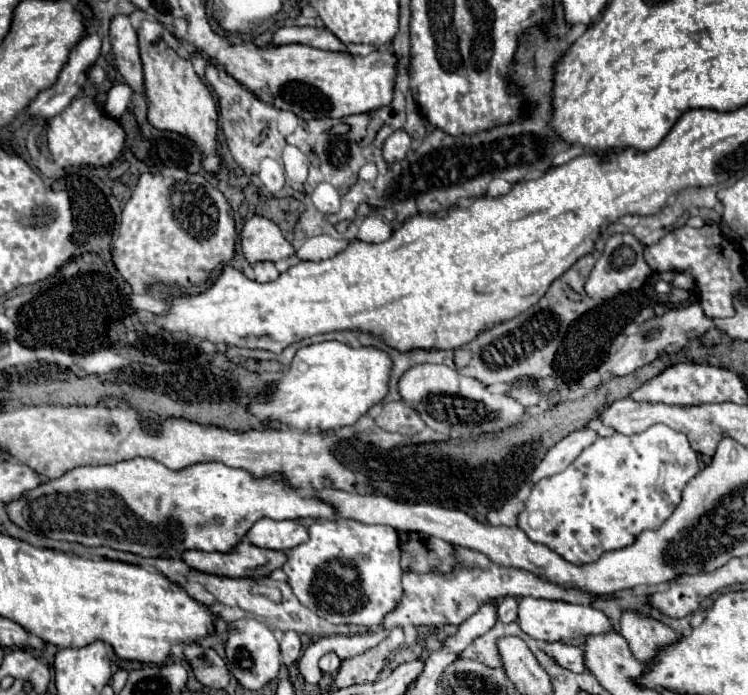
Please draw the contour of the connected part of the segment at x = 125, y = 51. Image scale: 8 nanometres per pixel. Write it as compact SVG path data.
M114 15L110 21L110 43L116 67L124 81L136 89L138 93L144 91L142 79L142 61L138 53L138 37L136 29L130 25L128 15Z

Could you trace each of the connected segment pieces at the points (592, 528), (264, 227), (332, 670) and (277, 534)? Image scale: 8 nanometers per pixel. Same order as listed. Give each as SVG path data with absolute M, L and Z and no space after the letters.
M652 425L636 435L614 433L586 447L562 473L540 479L524 501L518 527L570 563L592 563L604 551L632 545L642 531L658 529L672 515L682 499L682 489L698 471L698 453L680 431Z
M260 215L250 217L244 223L240 231L240 245L246 261L252 265L258 261L280 261L296 255L278 225Z
M326 653L326 655L320 659L320 669L322 669L322 673L326 673L326 675L336 675L338 667L340 667L340 659L338 659L336 653Z
M260 519L248 531L246 539L256 547L288 551L308 539L308 529L298 521L274 521L274 519Z

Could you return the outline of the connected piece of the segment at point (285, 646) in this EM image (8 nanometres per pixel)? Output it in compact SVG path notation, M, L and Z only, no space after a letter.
M286 631L280 637L280 649L282 649L282 663L288 667L290 663L298 661L300 653L302 653L302 641L298 637L298 633L294 631Z

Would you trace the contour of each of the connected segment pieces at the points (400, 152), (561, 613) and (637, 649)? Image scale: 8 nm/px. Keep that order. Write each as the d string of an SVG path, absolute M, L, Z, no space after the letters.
M404 129L394 131L384 143L384 159L386 159L386 163L394 163L398 159L404 159L408 149L410 149L408 133Z
M534 597L520 599L518 623L524 633L528 633L538 641L562 641L574 647L582 647L586 635L600 635L612 629L608 617L590 605L584 607L584 605L572 605L566 601L550 601L550 599L534 599Z
M630 609L622 611L620 635L628 641L634 657L644 665L650 665L652 657L662 645L670 645L678 639L668 625Z

